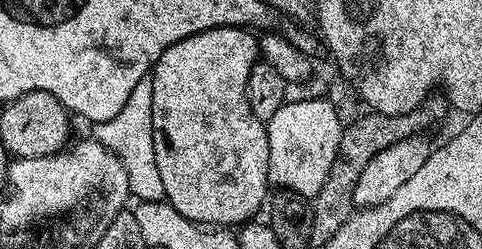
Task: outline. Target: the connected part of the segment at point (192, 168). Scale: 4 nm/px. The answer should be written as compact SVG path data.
M217 27L212 28L211 30L200 32L199 34L189 35L185 39L181 39L175 45L168 47L167 50L163 52L159 59L153 66L153 71L151 73L152 78L152 89L154 91L154 97L152 99L152 137L155 141L155 160L156 168L159 170L159 174L162 175L163 188L165 192L166 201L173 205L177 212L181 213L187 220L190 220L201 226L220 226L228 227L235 224L234 226L241 226L249 222L256 214L254 214L260 207L264 207L266 203L268 194L269 194L269 158L270 158L270 146L267 145L267 134L266 134L266 125L264 121L255 118L254 114L251 112L251 106L247 103L246 88L247 88L247 77L250 74L250 70L258 63L260 57L260 43L258 37L250 30L246 28L237 28L237 27Z

